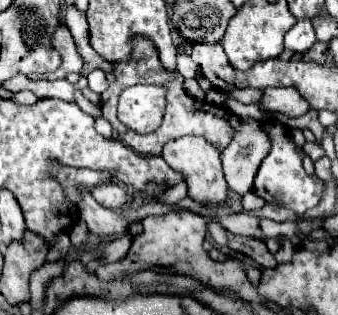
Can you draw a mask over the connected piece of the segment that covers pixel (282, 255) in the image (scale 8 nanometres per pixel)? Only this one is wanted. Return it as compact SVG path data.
M283 236L283 238L281 238L281 246L279 246L277 254L275 254L275 260L277 260L279 264L281 264L281 262L289 262L289 260L291 260L291 254L293 254L293 244L291 244L291 240L289 240L287 236Z

